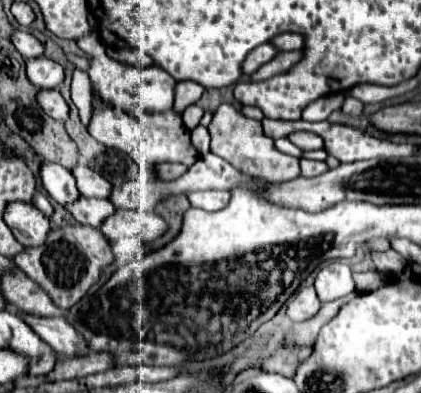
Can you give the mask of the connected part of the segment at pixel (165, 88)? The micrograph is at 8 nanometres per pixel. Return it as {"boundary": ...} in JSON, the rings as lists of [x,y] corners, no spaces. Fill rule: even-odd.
{"boundary":[[[151,66],[151,68],[143,68],[141,82],[143,82],[143,90],[139,98],[143,100],[145,110],[149,114],[161,114],[173,108],[175,84],[177,84],[173,76],[169,76],[159,66]]]}

